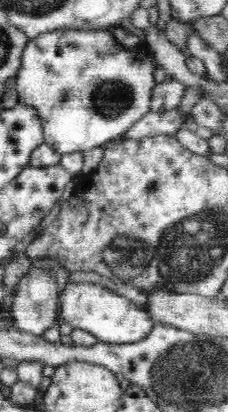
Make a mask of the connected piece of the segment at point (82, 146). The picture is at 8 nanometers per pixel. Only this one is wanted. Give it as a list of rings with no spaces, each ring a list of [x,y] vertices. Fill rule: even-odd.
[[[110,28],[107,29],[60,29],[56,32],[50,32],[47,35],[42,35],[36,40],[30,40],[28,48],[24,50],[22,57],[22,66],[19,70],[19,75],[16,77],[16,90],[19,94],[19,104],[26,108],[32,108],[37,111],[40,116],[40,121],[43,124],[44,140],[48,147],[56,151],[56,154],[63,157],[72,153],[82,153],[92,148],[106,146],[108,143],[126,138],[127,130],[130,130],[136,122],[142,120],[148,112],[152,112],[152,97],[155,91],[156,81],[155,72],[156,59],[154,55],[148,52],[148,58],[142,58],[138,54],[134,54],[134,49],[126,50],[122,47],[119,40],[110,33]]]

